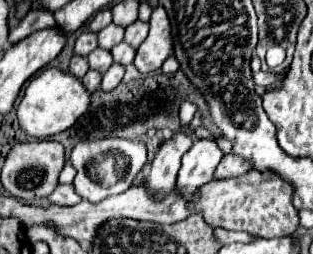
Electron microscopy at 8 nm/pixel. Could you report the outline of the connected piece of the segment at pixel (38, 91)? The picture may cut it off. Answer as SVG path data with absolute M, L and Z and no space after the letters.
M47 67L29 81L25 95L17 107L17 117L21 129L27 135L45 139L69 129L87 111L87 107L89 107L89 93L83 87L83 83L71 73L63 73L59 69Z

